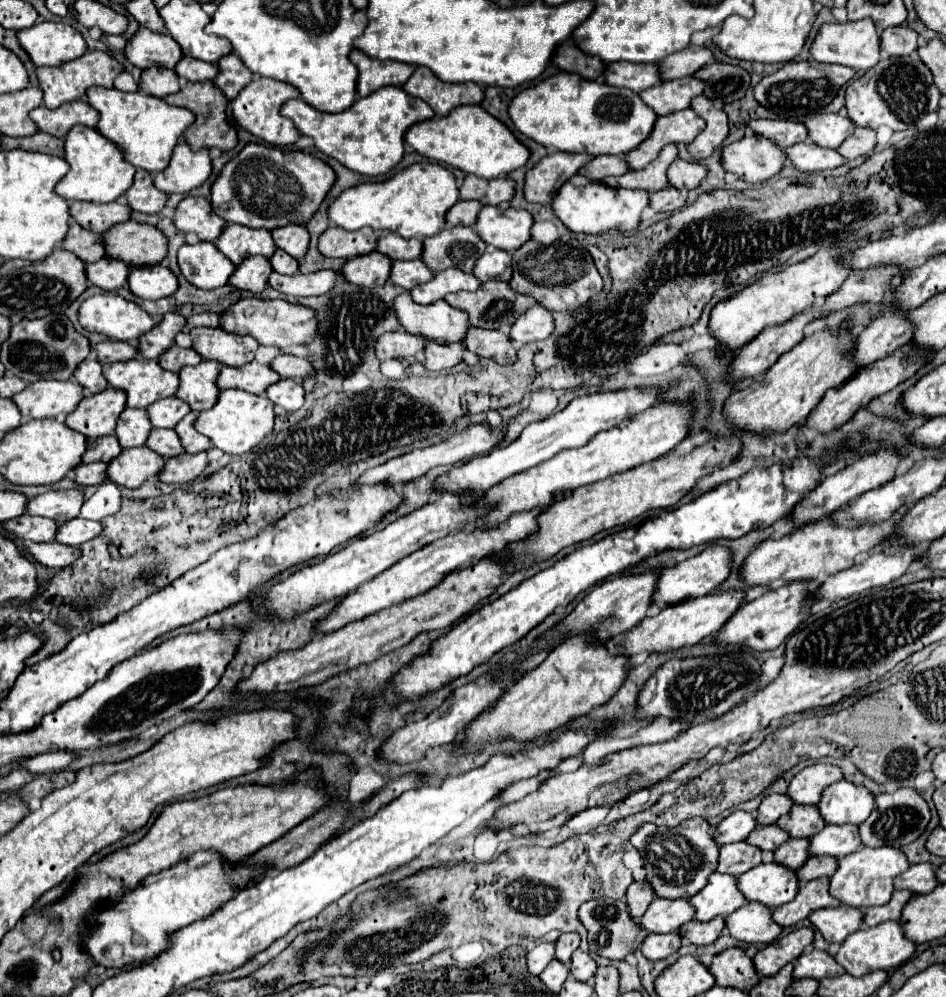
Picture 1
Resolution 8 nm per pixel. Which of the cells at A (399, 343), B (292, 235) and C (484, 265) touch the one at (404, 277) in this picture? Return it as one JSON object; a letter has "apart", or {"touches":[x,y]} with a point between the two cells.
{"A":"apart","B":"apart","C":"apart"}

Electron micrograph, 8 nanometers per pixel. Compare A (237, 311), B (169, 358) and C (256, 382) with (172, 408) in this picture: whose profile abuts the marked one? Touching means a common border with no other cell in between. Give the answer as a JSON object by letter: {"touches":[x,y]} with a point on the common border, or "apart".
{"A":"apart","B":"apart","C":"apart"}

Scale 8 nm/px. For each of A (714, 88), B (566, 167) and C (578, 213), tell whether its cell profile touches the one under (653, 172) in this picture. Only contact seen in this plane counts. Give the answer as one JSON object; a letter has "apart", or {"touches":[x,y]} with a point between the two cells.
{"A":"apart","B":"apart","C":{"touches":[625,188]}}

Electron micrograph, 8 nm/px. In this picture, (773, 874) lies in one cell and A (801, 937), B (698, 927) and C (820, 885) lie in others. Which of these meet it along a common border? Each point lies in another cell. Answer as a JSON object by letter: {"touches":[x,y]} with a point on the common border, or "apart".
{"A":"apart","B":"apart","C":{"touches":[791,899]}}

